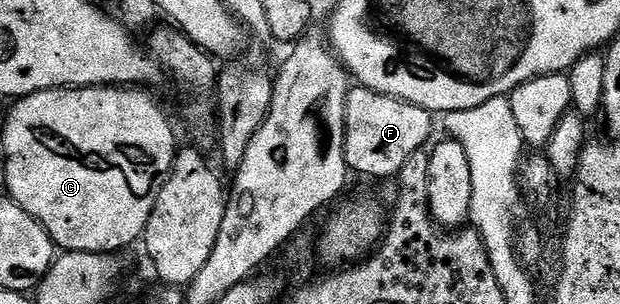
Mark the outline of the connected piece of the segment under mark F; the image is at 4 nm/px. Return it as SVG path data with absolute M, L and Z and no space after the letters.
M360 85L349 88L347 109L345 110L345 163L350 172L370 175L373 179L389 179L400 176L403 165L416 151L426 146L425 142L433 135L434 112L423 109L419 105L411 105L402 99L396 99L383 93L375 93Z

